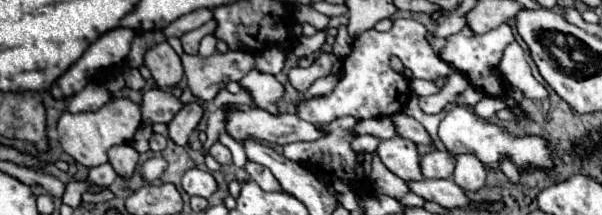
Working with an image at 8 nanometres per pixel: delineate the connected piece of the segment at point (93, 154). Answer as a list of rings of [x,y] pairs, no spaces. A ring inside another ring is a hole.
[[[112,99],[106,103],[102,109],[96,113],[68,113],[64,111],[62,117],[58,119],[58,137],[62,149],[74,157],[76,163],[92,169],[108,163],[108,149],[114,145],[124,145],[130,143],[138,127],[142,125],[142,115],[140,107],[132,103],[130,99]]]

